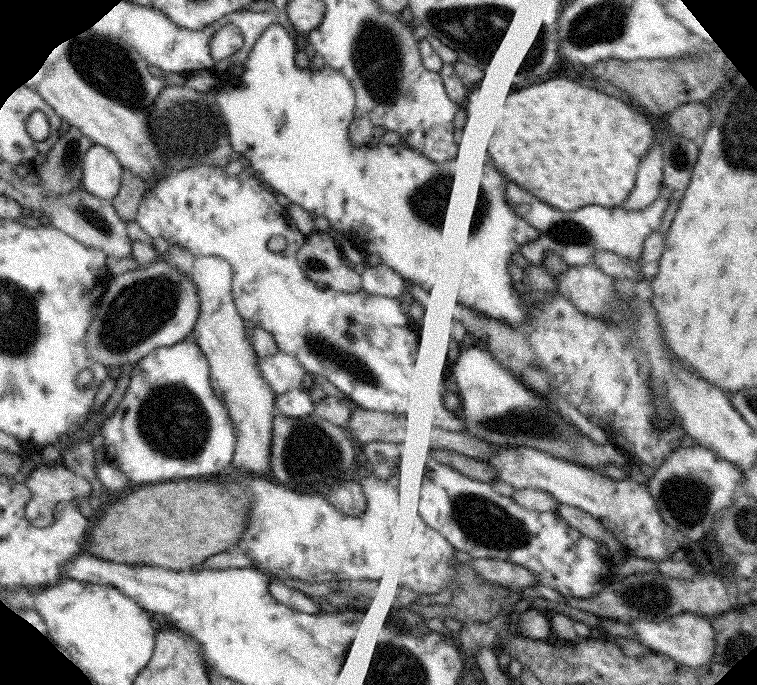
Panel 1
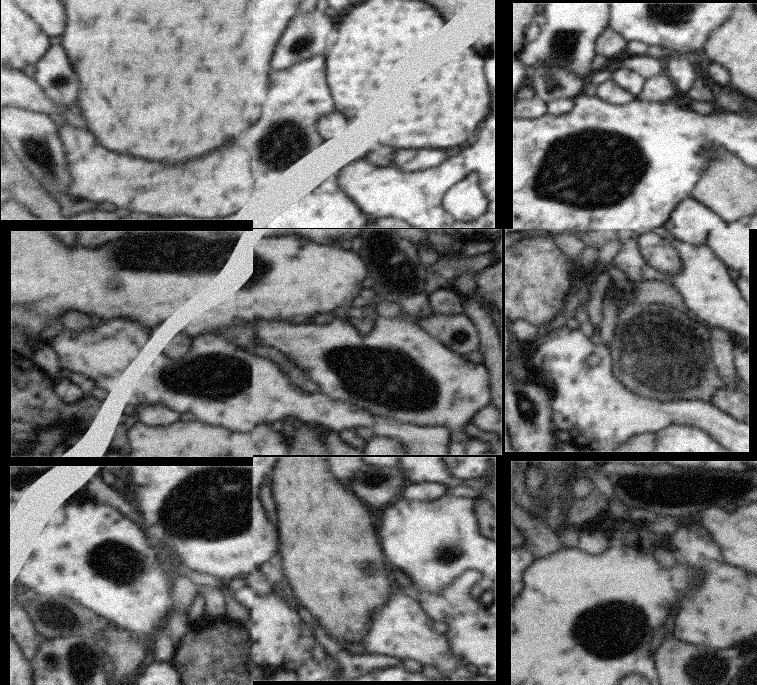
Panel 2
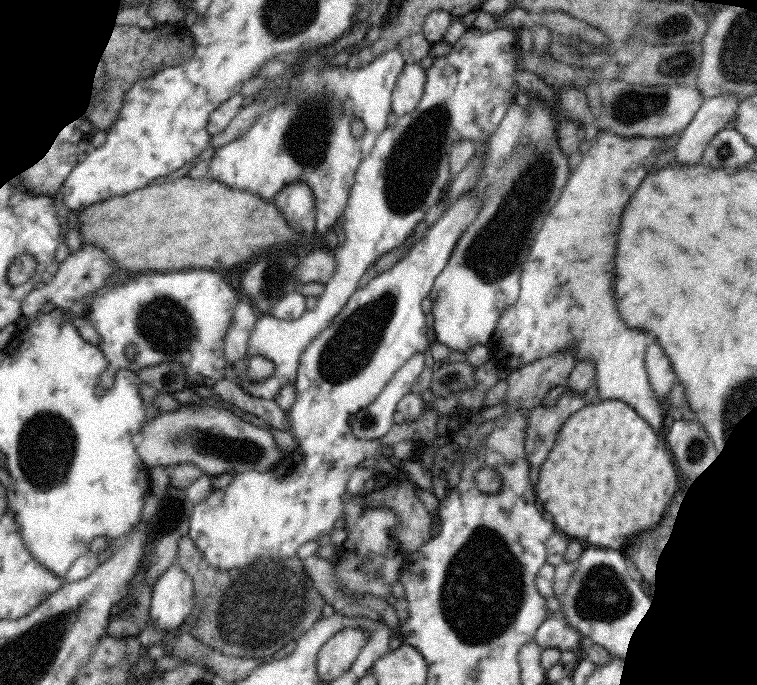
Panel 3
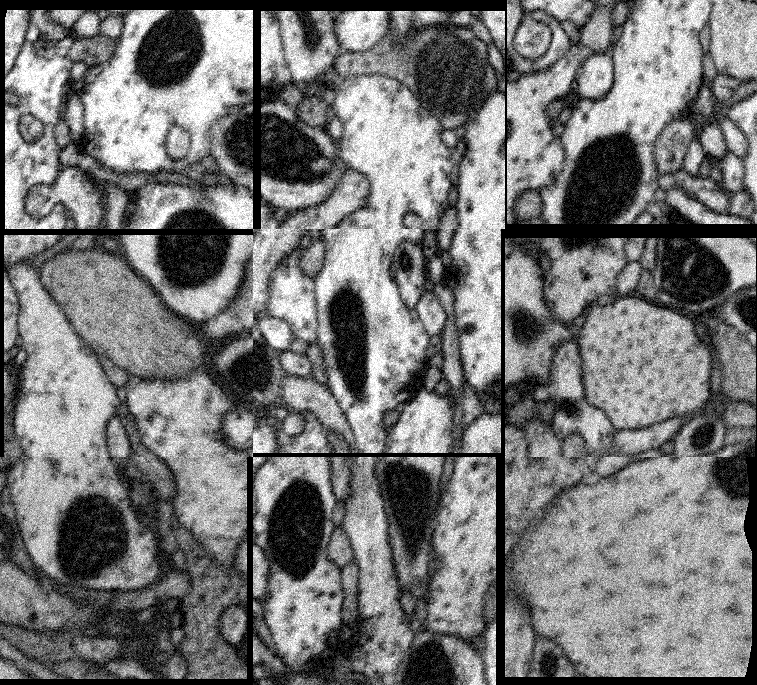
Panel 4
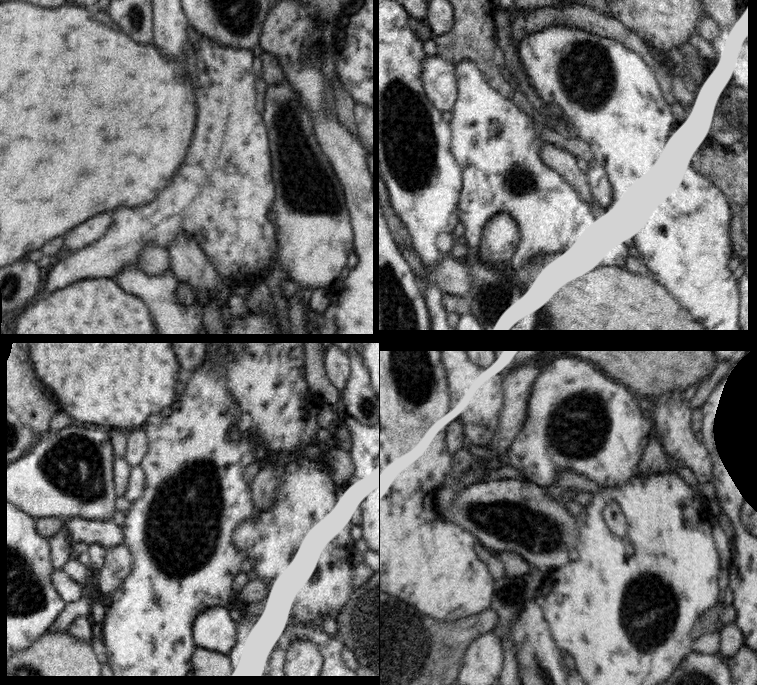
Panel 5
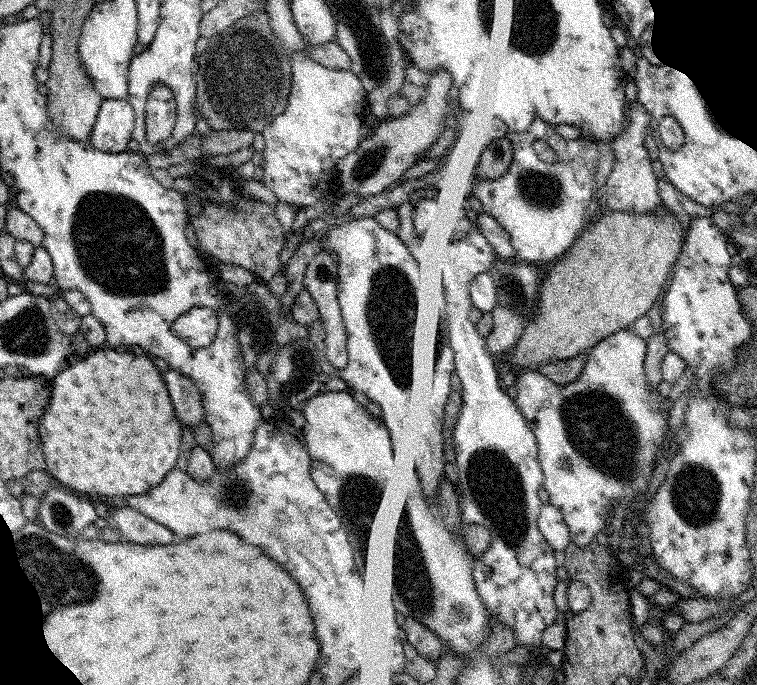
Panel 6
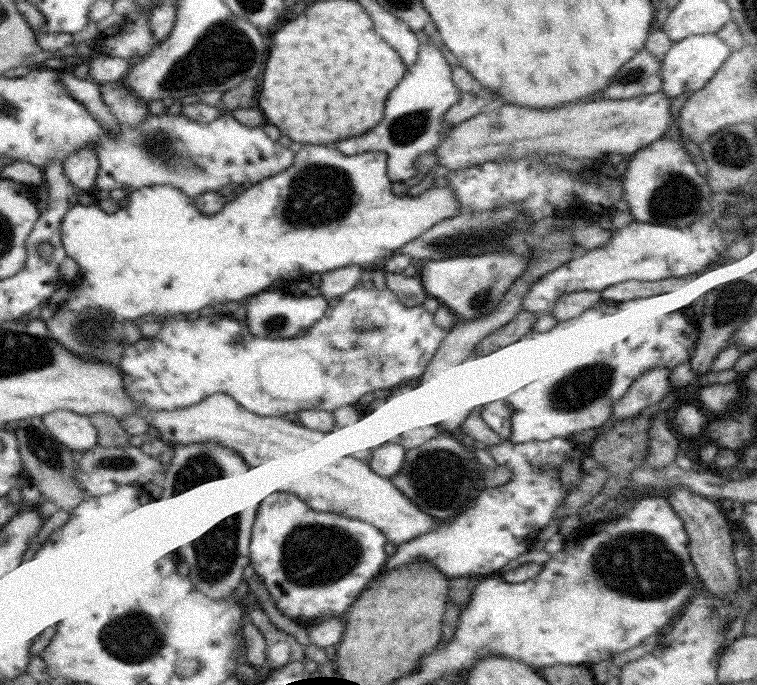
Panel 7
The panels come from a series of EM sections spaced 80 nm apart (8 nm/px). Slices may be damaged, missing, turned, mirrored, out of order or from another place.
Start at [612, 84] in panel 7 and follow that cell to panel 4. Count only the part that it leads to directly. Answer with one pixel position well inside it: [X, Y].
[549, 668]

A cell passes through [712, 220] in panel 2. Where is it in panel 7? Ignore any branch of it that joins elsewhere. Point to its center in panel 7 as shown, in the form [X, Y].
[80, 168]

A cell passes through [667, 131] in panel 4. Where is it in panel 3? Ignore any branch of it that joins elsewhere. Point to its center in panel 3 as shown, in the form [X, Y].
[530, 674]

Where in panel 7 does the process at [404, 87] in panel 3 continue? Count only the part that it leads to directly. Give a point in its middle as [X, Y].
[649, 388]

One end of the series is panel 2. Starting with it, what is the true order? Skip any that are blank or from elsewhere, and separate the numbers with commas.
2, 6, 3, 5, 4, 1, 7

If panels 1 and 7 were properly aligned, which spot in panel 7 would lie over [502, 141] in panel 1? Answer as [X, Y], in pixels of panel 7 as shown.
[296, 123]

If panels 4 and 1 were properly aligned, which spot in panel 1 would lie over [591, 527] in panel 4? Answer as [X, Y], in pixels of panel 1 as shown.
[687, 297]

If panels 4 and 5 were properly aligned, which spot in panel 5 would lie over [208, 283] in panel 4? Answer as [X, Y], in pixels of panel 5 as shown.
[559, 393]

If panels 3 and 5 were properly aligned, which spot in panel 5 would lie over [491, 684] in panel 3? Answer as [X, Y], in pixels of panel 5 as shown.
[136, 605]

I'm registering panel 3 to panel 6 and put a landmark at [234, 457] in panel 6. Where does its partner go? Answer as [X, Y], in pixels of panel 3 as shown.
[550, 368]

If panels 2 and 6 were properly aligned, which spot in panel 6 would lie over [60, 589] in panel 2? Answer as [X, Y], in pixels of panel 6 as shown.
[746, 545]

